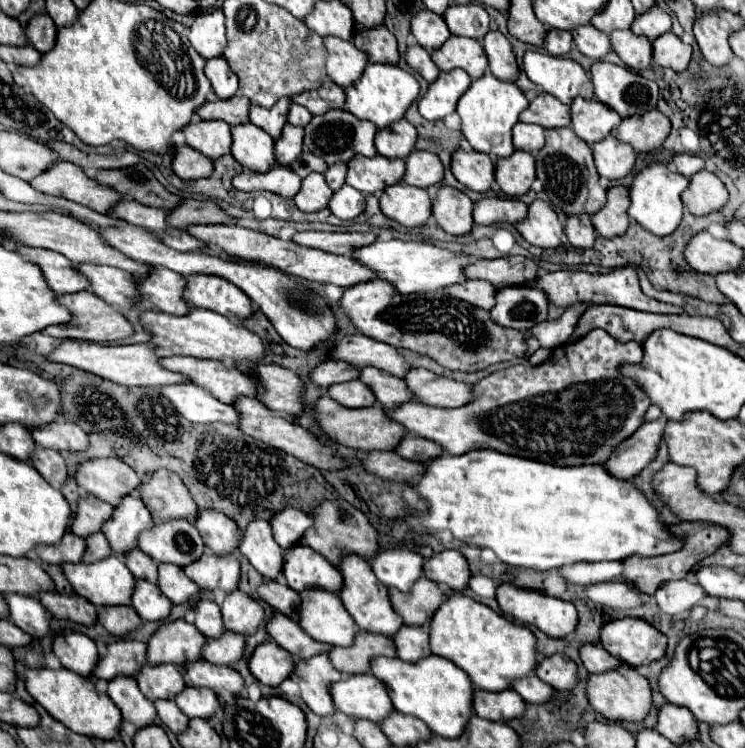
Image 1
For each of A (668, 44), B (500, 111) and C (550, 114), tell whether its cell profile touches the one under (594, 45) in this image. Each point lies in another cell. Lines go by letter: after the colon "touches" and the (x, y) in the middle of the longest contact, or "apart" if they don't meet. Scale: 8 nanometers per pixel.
A: apart
B: apart
C: apart

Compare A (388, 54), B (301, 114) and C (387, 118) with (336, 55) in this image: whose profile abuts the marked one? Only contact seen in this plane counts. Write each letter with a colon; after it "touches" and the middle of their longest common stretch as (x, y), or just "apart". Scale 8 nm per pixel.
A: touches (360, 50)
B: apart
C: touches (358, 77)

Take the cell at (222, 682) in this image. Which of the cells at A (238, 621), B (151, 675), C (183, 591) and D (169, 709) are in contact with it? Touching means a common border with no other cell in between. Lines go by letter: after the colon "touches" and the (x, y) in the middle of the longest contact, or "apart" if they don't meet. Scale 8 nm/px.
A: apart
B: touches (182, 676)
C: apart
D: apart

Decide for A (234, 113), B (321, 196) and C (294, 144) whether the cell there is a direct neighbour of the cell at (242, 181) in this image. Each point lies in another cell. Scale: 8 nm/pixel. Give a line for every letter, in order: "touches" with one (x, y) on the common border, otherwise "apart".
A: apart
B: touches (298, 190)
C: touches (282, 164)

